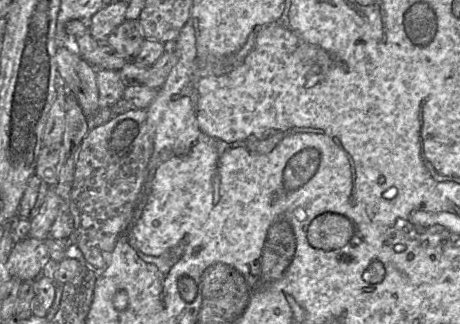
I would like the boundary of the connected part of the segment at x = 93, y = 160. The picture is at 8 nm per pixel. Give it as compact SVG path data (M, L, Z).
M130 109L108 122L91 127L83 138L76 156L68 211L74 220L76 248L87 265L94 271L102 271L111 259L111 253L119 235L131 221L134 207L141 193L146 169L153 152L153 134L147 123L145 109Z

